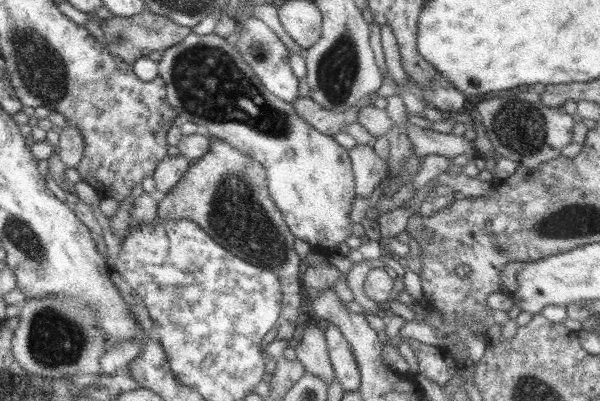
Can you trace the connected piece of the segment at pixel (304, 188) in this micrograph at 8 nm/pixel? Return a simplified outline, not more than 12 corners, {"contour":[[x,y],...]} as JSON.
{"contour":[[191,32],[157,75],[179,122],[261,165],[293,237],[352,234],[349,150]]}

